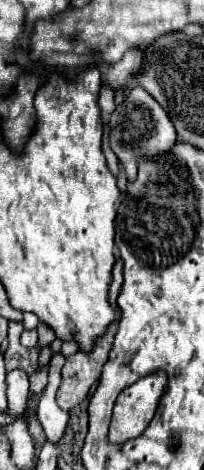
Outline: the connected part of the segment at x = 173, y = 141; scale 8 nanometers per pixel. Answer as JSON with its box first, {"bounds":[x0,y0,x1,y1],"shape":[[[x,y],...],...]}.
{"bounds":[109,85,177,183],"shape":[[[139,85],[131,87],[121,103],[115,105],[115,111],[109,119],[109,143],[117,159],[123,163],[127,181],[131,183],[137,177],[137,163],[141,157],[157,159],[169,153],[177,145],[177,131],[165,113],[165,109]]]}

